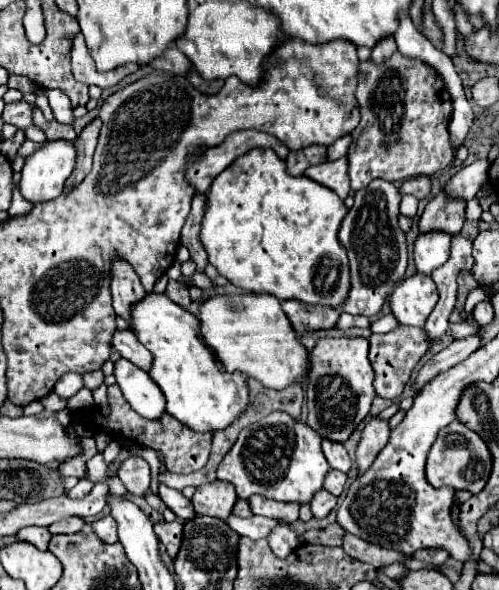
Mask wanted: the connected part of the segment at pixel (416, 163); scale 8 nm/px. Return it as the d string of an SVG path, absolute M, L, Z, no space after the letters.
M398 51L388 59L388 63L376 65L372 61L360 63L358 73L358 89L356 99L360 105L362 121L352 131L352 145L346 153L350 163L350 181L352 191L366 187L372 179L386 179L386 181L404 181L416 175L434 175L450 165L454 159L450 135L448 135L448 121L452 115L452 101L446 91L442 77L424 61L406 59Z

